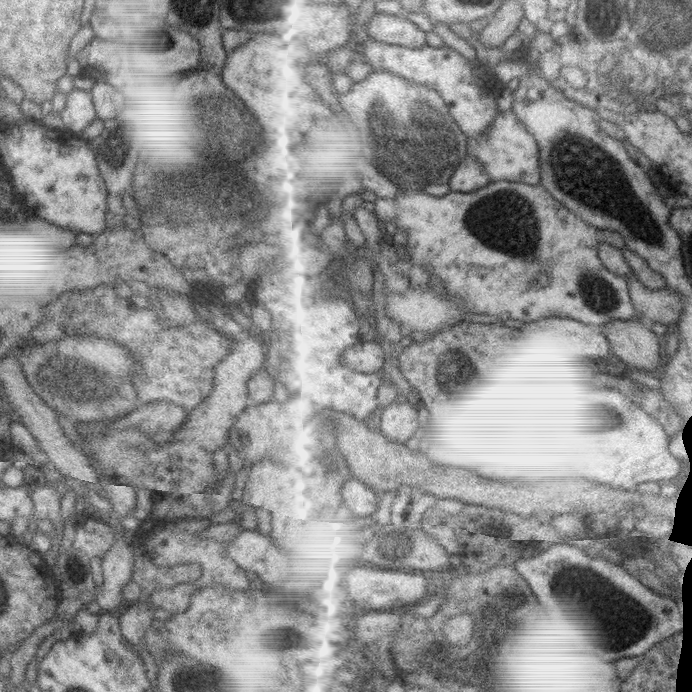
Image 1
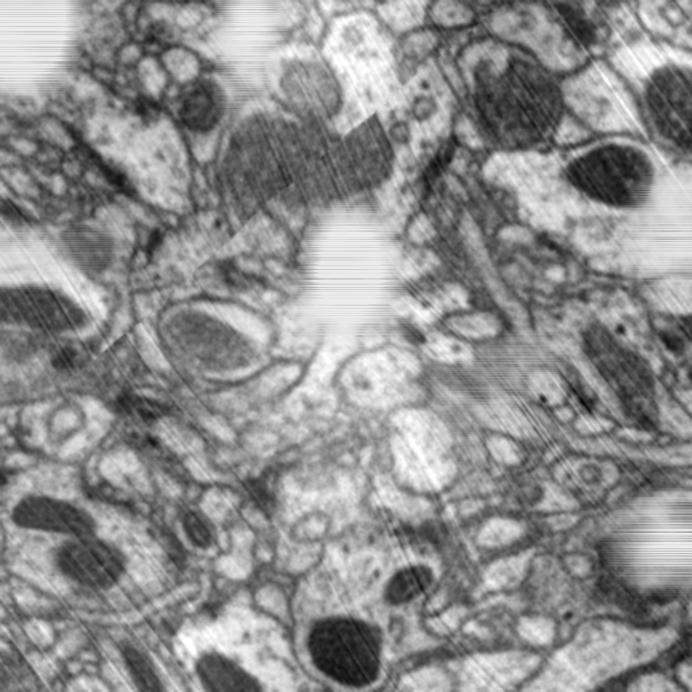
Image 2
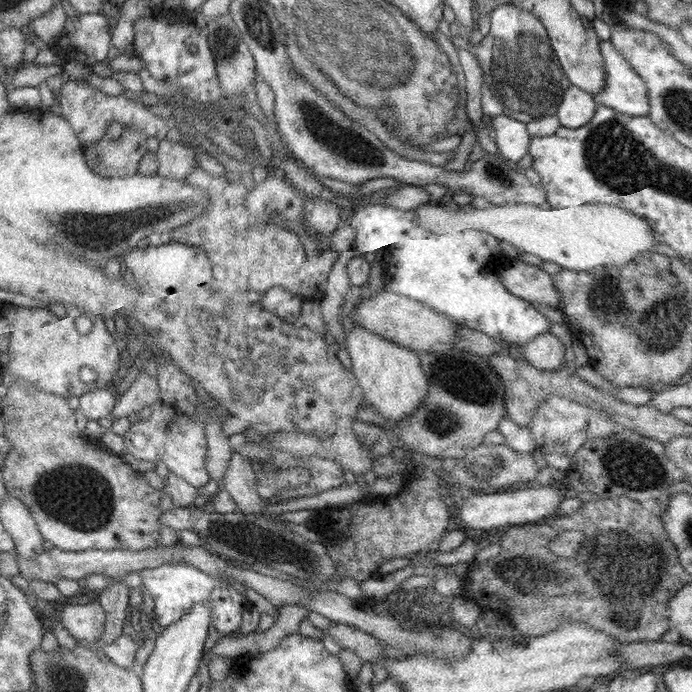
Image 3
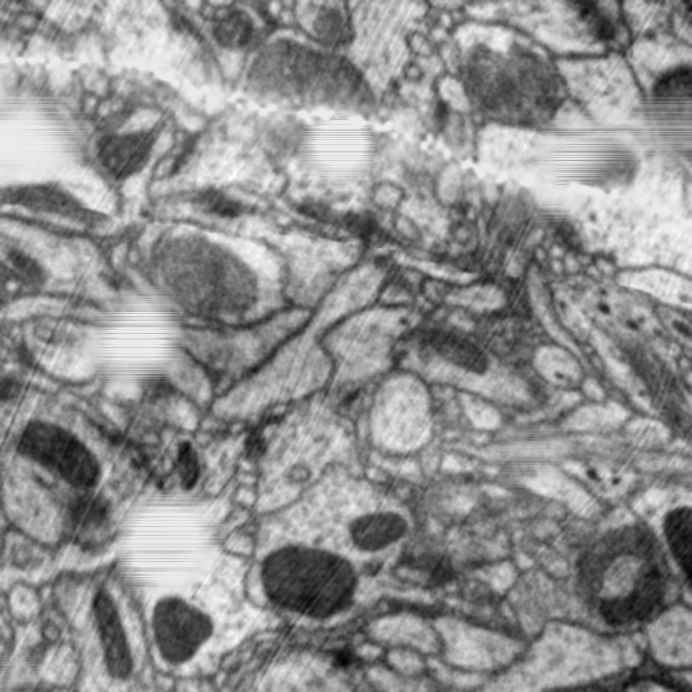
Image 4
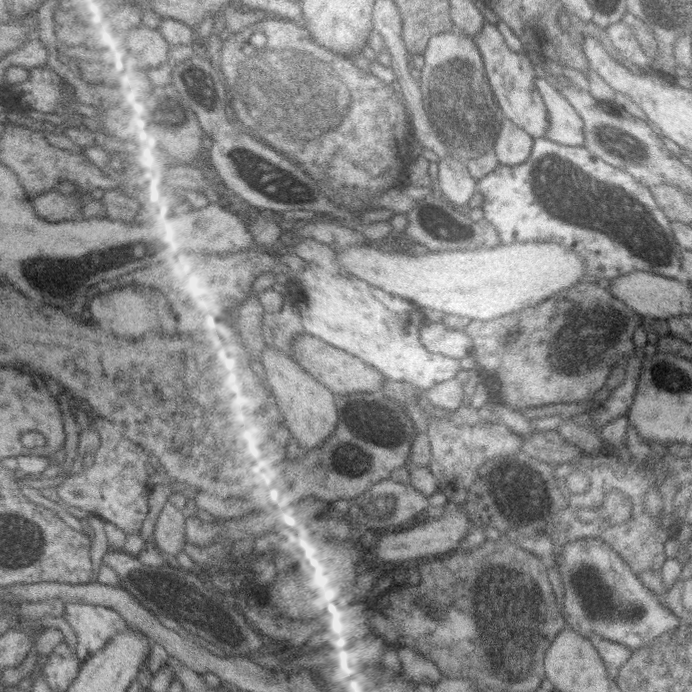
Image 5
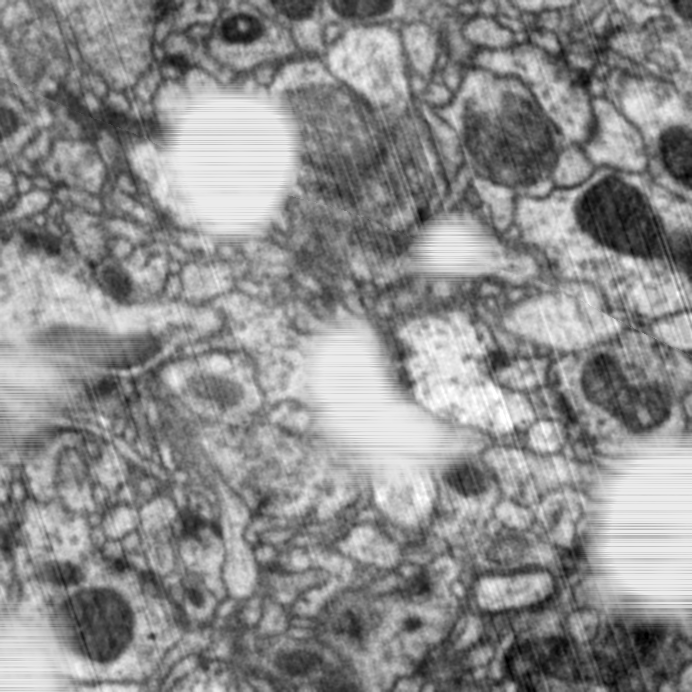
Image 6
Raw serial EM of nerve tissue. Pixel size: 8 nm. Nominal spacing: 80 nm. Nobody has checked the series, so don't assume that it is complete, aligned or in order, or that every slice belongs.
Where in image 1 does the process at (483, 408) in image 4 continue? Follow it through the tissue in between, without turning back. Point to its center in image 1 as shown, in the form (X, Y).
(361, 501)

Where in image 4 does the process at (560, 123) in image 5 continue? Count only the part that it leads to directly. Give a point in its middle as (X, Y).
(603, 86)

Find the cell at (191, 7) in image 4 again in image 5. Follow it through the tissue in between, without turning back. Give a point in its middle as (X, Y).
(148, 47)

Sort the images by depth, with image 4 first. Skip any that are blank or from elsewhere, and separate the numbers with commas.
4, 2, 1, 6, 3, 5

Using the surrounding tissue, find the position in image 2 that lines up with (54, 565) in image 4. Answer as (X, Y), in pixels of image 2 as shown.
(64, 605)

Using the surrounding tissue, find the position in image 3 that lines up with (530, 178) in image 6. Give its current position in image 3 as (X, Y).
(537, 116)

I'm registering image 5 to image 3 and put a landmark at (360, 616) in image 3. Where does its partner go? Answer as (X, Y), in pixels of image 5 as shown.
(273, 686)

